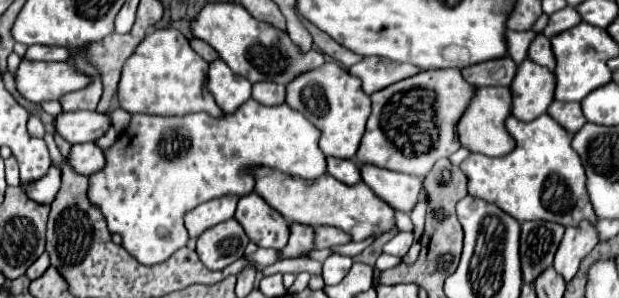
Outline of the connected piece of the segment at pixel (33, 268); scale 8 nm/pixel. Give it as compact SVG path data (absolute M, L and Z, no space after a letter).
M41 254L41 256L27 268L25 276L27 276L29 280L35 280L35 278L39 278L47 268L49 268L49 256L47 256L47 254Z

